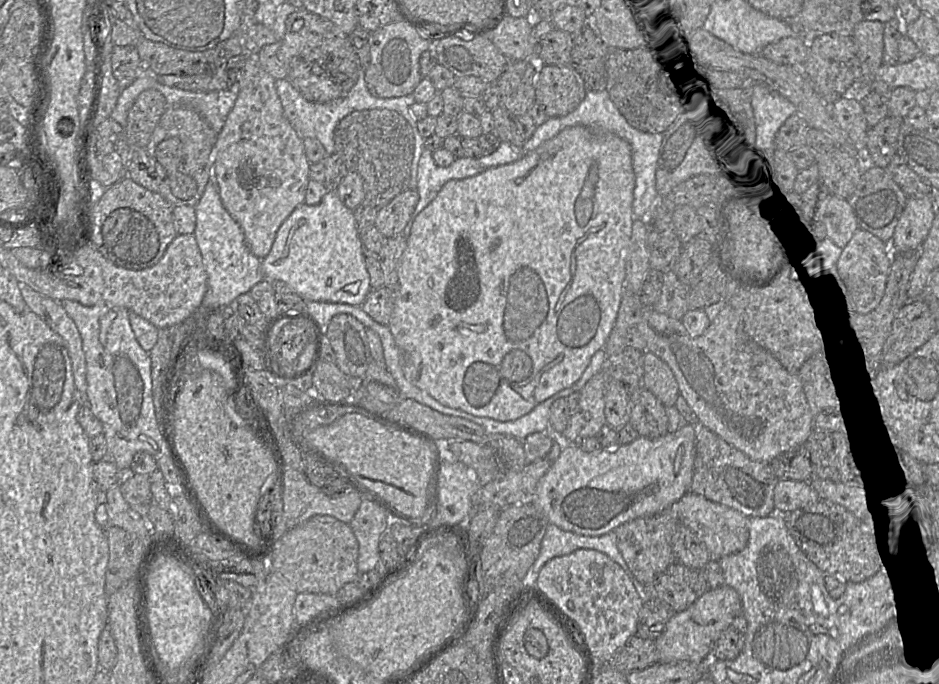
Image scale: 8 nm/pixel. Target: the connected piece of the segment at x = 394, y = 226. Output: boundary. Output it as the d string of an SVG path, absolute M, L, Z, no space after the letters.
M407 189L380 208L375 219L375 227L386 238L391 238L404 230L419 200L417 189Z

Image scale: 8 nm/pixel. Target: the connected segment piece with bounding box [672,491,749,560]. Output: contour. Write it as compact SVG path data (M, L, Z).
M692 491L672 506L679 523L685 525L705 543L712 560L742 551L749 540L749 518L727 506L712 502Z

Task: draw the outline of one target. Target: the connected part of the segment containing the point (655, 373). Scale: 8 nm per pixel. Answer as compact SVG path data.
M649 351L644 353L644 372L642 385L656 396L661 403L674 406L679 394L679 388L670 367Z

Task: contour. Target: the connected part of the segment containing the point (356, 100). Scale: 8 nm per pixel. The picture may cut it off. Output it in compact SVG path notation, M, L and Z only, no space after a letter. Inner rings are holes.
M361 66L357 82L350 89L346 96L337 98L328 102L311 102L305 99L287 79L278 79L275 81L276 90L283 106L285 115L292 127L301 138L315 138L324 146L327 155L335 153L334 130L337 124L347 115L357 110L385 108L399 112L403 117L411 113L411 105L415 99L413 94L400 97L381 98L373 96L365 82L366 68Z

